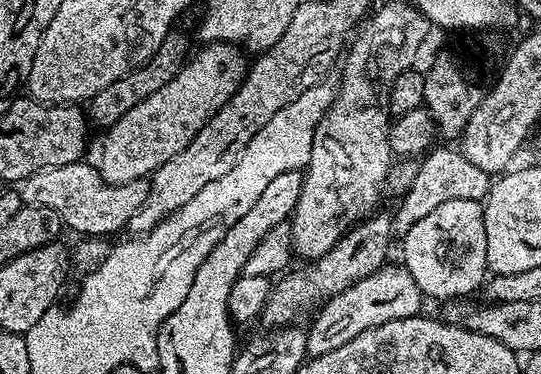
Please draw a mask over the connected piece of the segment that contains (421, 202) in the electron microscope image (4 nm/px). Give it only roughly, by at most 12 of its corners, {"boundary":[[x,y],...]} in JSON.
{"boundary":[[456,148],[420,158],[392,214],[403,235],[451,199],[489,196],[491,174]]}

